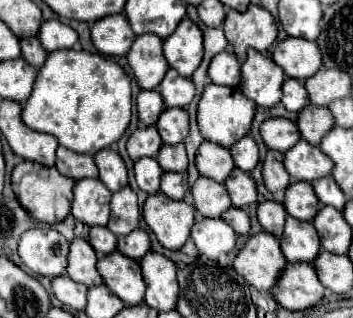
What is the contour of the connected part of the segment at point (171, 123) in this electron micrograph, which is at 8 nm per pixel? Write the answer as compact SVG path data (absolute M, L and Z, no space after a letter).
M167 108L157 120L159 134L163 138L163 144L179 144L187 138L189 132L189 120L187 112L183 108Z

